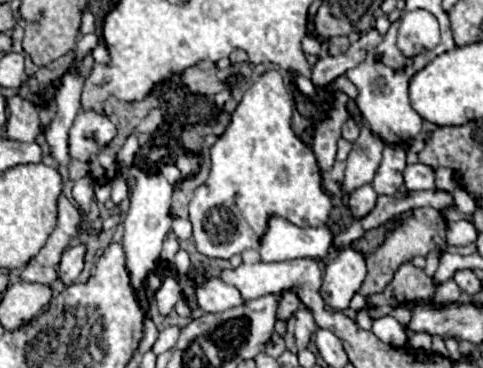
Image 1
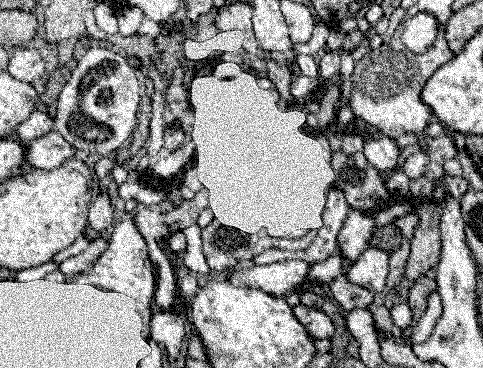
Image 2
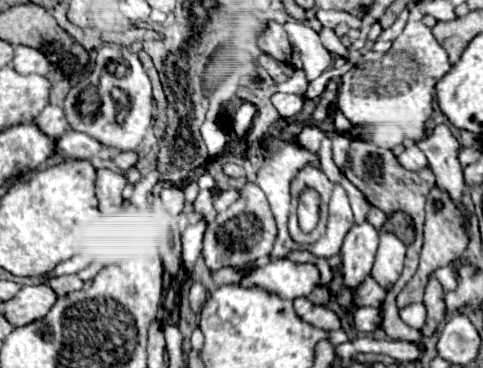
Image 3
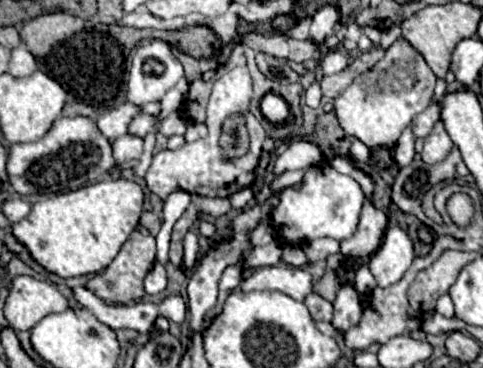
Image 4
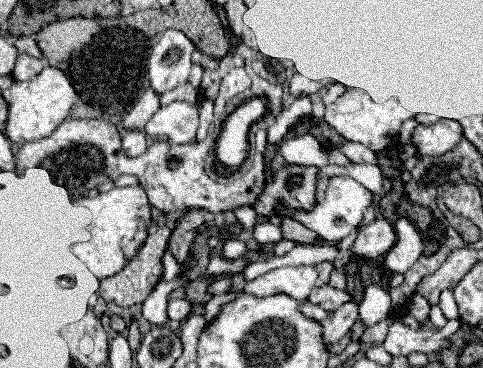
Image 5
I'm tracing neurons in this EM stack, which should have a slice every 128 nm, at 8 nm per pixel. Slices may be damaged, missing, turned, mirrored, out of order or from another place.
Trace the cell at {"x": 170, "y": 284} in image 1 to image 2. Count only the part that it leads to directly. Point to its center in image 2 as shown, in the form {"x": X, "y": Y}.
{"x": 168, "y": 328}

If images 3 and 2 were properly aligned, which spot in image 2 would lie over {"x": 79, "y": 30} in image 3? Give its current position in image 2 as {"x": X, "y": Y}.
{"x": 75, "y": 34}

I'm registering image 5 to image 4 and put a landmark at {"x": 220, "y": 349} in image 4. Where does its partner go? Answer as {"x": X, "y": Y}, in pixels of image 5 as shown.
{"x": 209, "y": 351}

